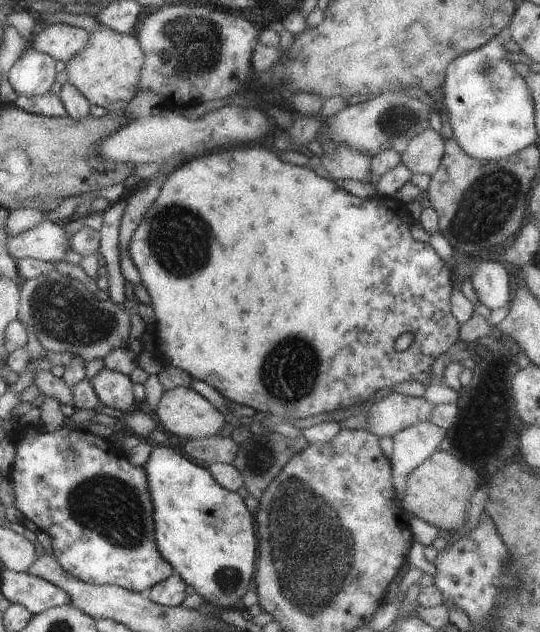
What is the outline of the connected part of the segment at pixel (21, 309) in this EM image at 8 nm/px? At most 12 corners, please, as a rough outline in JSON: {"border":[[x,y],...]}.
{"border":[[55,269],[19,282],[17,319],[88,363],[128,311]]}

